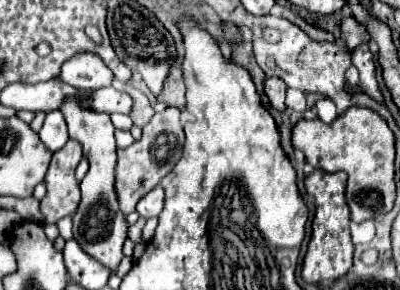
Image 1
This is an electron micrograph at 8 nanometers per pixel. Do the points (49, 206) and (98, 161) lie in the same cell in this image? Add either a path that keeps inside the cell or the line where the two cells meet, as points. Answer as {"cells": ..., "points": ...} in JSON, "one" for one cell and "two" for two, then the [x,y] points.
{"cells":"two","points":[[72,217],[77,213],[79,204],[81,203],[80,183]]}

